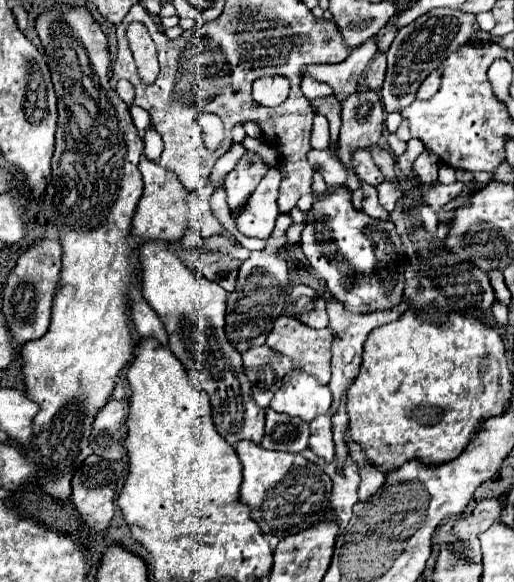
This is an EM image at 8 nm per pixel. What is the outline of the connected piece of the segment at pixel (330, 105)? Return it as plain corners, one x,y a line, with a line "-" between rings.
335,95
330,97
322,97
311,101
311,105
314,110
324,115
329,120
330,125
330,145
332,150
336,149
336,143
338,140
341,118
340,118
340,102
336,99

